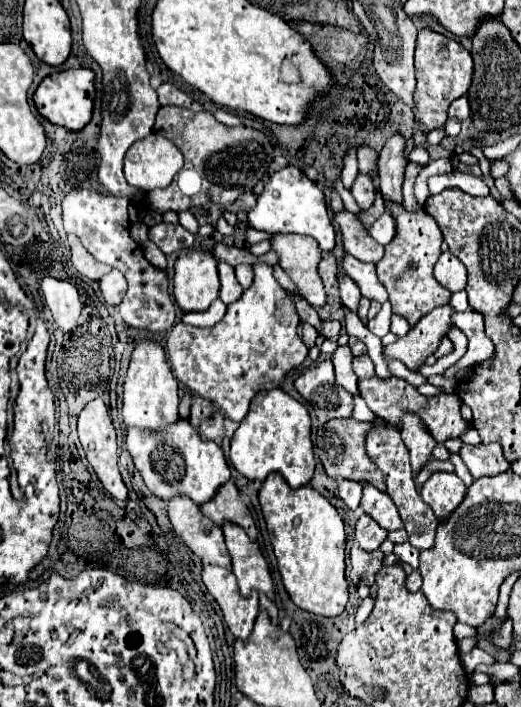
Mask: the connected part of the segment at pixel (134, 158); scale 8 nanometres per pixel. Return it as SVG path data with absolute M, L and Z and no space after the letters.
M149 134L137 140L125 156L125 178L131 186L143 188L167 188L171 180L183 168L181 150L167 138Z

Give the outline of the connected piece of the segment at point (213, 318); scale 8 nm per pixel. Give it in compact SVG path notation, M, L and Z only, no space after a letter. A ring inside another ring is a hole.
M215 300L215 304L211 304L211 308L207 312L189 312L183 316L185 324L197 326L197 328L213 328L217 322L223 320L227 312L227 304L223 304L221 300Z

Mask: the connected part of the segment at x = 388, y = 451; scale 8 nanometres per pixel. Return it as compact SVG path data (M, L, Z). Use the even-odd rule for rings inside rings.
M375 418L371 422L371 430L367 432L367 454L369 458L379 466L379 470L385 476L385 484L387 484L387 494L393 498L393 502L399 508L401 520L405 524L405 530L409 534L409 542L423 550L423 548L431 548L433 540L435 540L435 528L439 524L437 516L431 512L431 508L421 500L415 482L413 482L413 470L411 470L411 462L409 462L409 452L407 446L401 438L401 430L397 426L391 426L389 422L385 422L383 418Z

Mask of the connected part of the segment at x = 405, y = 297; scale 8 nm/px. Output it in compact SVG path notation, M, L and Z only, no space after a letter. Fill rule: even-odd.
M387 200L387 212L395 218L395 238L385 246L385 256L381 258L381 262L377 262L377 276L389 292L393 312L405 316L413 326L437 306L449 304L451 292L441 288L441 284L433 278L433 266L441 256L443 236L435 218L427 216L423 208L417 212L409 212L403 204Z

